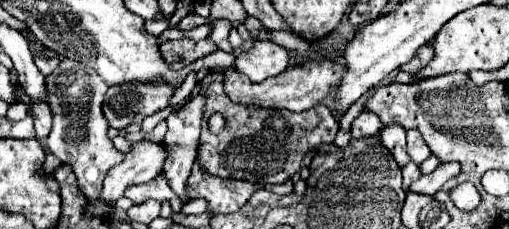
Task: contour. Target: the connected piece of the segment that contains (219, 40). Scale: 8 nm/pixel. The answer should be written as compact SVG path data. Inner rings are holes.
M218 20L218 22L214 22L214 30L212 30L212 34L210 34L210 38L218 44L218 48L220 50L224 50L224 52L232 52L232 46L228 44L228 34L230 34L230 30L232 30L232 24L228 22L228 20Z

